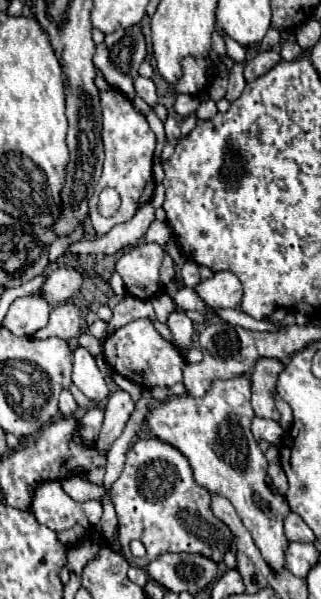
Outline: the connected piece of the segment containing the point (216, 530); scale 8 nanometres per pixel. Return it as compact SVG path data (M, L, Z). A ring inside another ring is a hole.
M139 438L127 452L125 468L111 486L111 500L119 516L119 542L125 558L141 568L163 552L203 554L215 562L231 548L233 536L211 512L209 492L197 486L185 456L161 440ZM131 540L141 540L147 548L145 558L135 558L129 550Z

